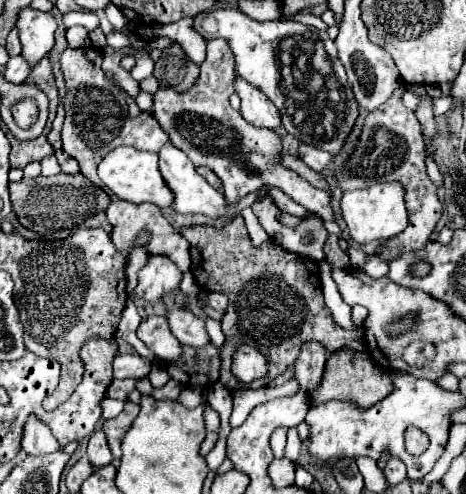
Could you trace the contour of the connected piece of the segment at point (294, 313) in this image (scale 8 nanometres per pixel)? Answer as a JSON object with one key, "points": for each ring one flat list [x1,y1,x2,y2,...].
{"points":[[240,213,223,226,185,226,179,232,191,244,191,262,193,262,191,274,195,276,195,282,199,284,199,288,225,292,225,296,229,298,227,312,221,320,225,344,221,348,221,378,219,378,219,382,227,390,237,390,237,380,231,374,231,356,239,344,255,346,269,360,269,374,263,380,251,382,253,388,269,386,271,380,275,380,281,372,293,366,299,356,301,344,309,340,319,340,331,354,339,350,355,350,355,352,365,350,363,340,357,332,349,332,335,324,331,310,323,302,323,292,321,292,321,282,319,282,319,264,315,260,287,252,275,240,267,240,259,248,255,248]]}

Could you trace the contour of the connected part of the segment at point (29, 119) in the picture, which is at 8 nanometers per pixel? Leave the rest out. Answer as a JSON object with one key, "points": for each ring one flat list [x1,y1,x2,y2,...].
{"points":[[21,100,13,104,13,114,21,126,29,126,37,118,37,106,33,100]]}

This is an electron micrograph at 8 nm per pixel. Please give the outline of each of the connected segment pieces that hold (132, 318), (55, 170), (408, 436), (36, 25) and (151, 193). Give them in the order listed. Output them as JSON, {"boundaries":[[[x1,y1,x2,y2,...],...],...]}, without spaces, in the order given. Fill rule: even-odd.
{"boundaries":[[[128,300,116,330,116,337,126,340,140,356,148,358,151,363,154,363,155,355,135,334,141,320,135,304]],[[47,156,45,160,41,160,41,174,43,176,53,176,53,174,59,174,59,164,57,164,57,158,55,156]],[[410,426,405,432,405,447,411,455,421,455,429,446,428,436,416,427]],[[25,8,17,18,17,28,21,40,21,56,29,66,35,66,53,48,57,22,49,12]],[[119,146,117,150,111,150,101,160,99,178,115,196,119,196,125,202,133,202,133,204,149,202,149,204,157,204,159,208,165,208,173,204,173,192,169,190,169,186,165,186,165,180,159,174,157,160,159,156,155,152,137,150,133,146]]]}

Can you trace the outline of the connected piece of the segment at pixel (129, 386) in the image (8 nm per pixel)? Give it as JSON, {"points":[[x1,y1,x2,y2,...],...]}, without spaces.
{"points":[[113,380,111,386,107,388,107,396,109,398,117,398,117,400,127,400,127,394,135,388,135,380]]}

